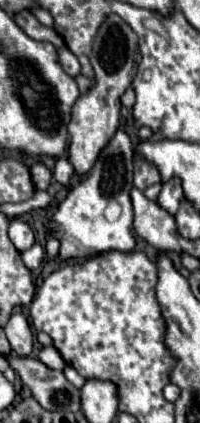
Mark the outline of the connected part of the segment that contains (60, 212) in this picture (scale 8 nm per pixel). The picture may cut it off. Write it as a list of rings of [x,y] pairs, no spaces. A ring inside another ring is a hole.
[[[117,128],[115,136],[109,140],[109,144],[101,150],[97,162],[93,168],[81,178],[79,184],[75,184],[67,198],[59,204],[49,230],[53,236],[59,238],[61,248],[59,256],[63,260],[75,258],[75,256],[93,256],[99,252],[119,250],[119,252],[131,252],[135,248],[135,236],[133,236],[133,206],[131,206],[131,188],[133,184],[133,142],[129,134],[123,128]],[[117,202],[121,206],[121,214],[117,220],[105,218],[105,208]]]

